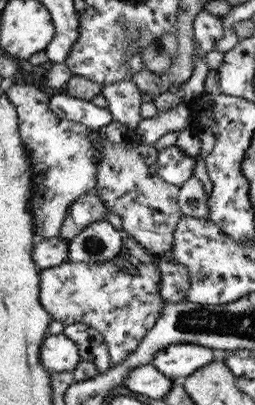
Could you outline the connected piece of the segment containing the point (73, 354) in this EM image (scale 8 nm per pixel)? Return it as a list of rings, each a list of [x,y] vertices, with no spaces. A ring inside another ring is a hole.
[[[63,334],[46,335],[39,348],[39,362],[48,372],[71,373],[82,360],[77,346]]]

